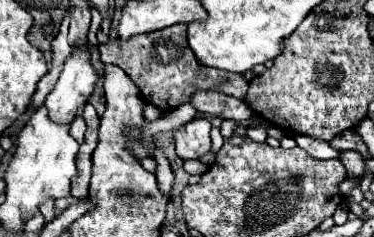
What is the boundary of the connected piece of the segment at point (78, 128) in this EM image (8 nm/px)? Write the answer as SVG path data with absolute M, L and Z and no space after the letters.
M78 115L74 121L72 121L72 127L70 127L70 135L78 141L78 143L84 143L84 131L86 131L86 123L84 123L84 117Z

